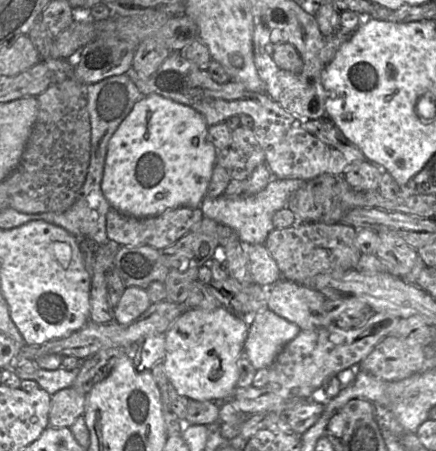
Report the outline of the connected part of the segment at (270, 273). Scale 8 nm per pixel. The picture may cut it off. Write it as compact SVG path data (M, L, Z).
M264 244L246 245L254 283L269 288L282 278L278 265Z

